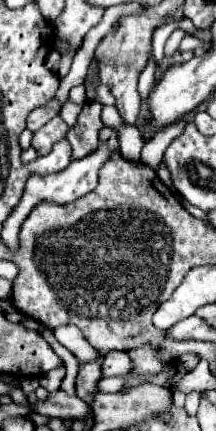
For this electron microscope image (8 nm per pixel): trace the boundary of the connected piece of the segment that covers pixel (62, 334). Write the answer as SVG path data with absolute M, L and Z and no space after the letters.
M60 325L54 329L54 335L66 349L70 349L78 357L80 363L98 359L99 353L86 343L86 339L80 335L80 331L74 325Z

